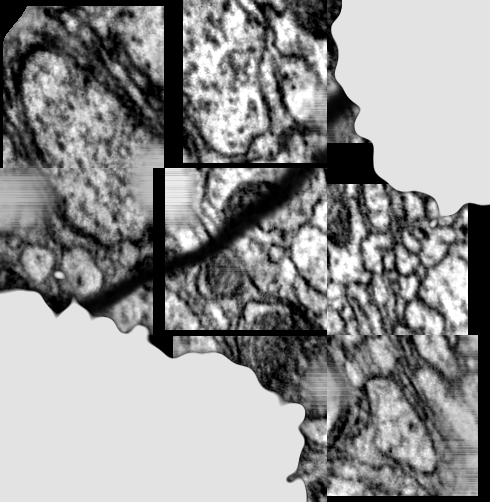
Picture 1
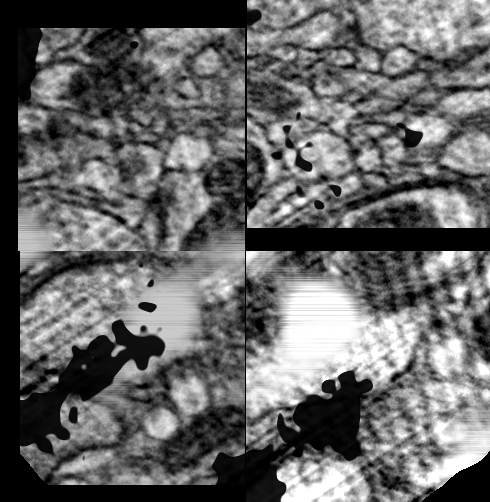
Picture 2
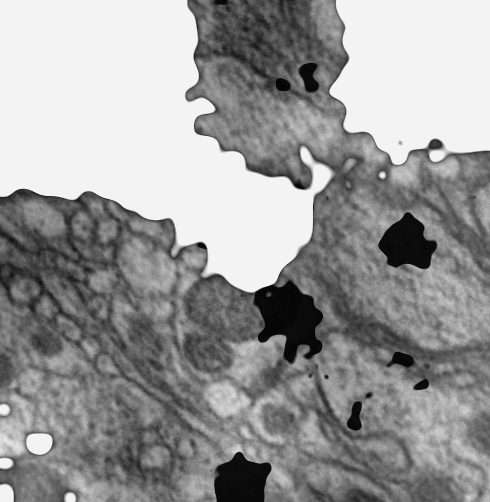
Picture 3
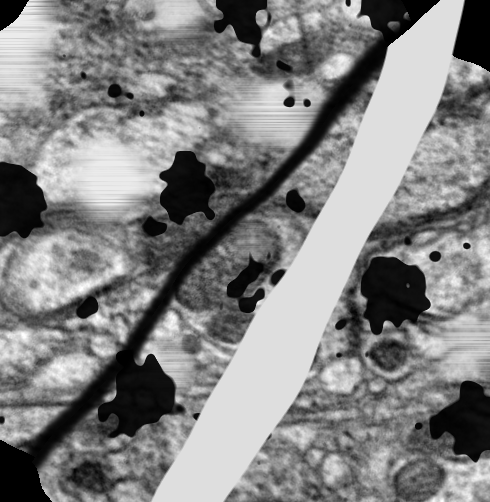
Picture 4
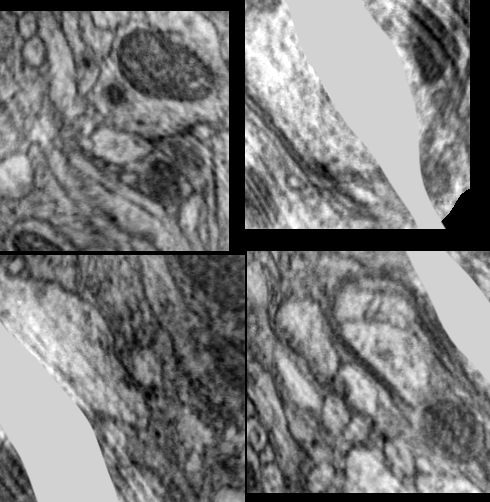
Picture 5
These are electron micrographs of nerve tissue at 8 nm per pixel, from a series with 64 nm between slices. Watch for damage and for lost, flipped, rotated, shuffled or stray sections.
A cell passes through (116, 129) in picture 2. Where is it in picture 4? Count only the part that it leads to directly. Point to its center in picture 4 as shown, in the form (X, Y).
(438, 397)

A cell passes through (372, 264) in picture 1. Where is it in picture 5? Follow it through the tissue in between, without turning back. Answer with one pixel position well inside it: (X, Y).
(319, 479)

